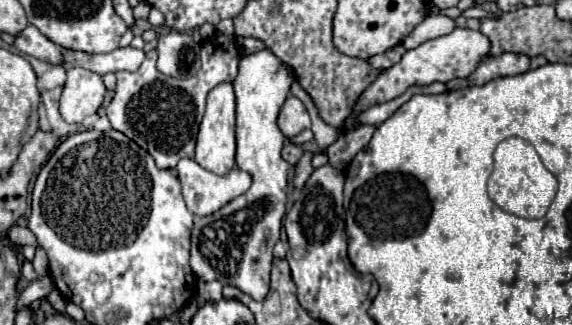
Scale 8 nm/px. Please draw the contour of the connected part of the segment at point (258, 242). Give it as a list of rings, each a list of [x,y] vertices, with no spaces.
[[[262,48],[252,54],[244,54],[238,64],[238,76],[234,80],[236,92],[236,166],[252,174],[254,182],[250,190],[224,208],[214,212],[212,216],[202,216],[194,220],[192,226],[192,252],[190,266],[194,274],[206,282],[220,280],[222,284],[232,284],[250,294],[254,300],[262,300],[270,288],[270,264],[272,264],[272,248],[278,242],[282,221],[286,215],[288,162],[282,158],[284,136],[276,126],[278,112],[290,92],[294,76],[284,66],[284,62],[268,48]]]

